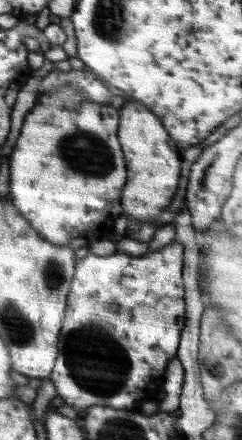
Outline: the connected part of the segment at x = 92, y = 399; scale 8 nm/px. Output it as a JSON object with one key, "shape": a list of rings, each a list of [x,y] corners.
{"shape":[[[175,239],[170,244],[163,246],[160,250],[144,255],[131,256],[123,252],[115,252],[108,256],[98,256],[88,253],[85,258],[78,260],[76,264],[76,274],[72,278],[72,288],[68,296],[68,308],[64,315],[63,325],[58,337],[58,361],[57,367],[50,374],[50,381],[54,383],[58,393],[58,404],[68,404],[78,412],[82,408],[91,406],[108,406],[110,408],[130,408],[136,400],[144,402],[159,402],[164,385],[164,368],[168,360],[174,359],[182,328],[184,326],[184,285],[182,284],[182,269],[184,268],[184,244]]]}

